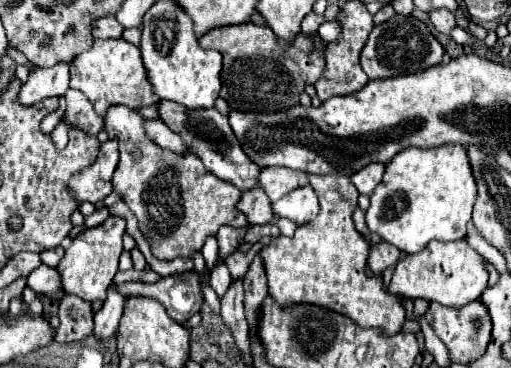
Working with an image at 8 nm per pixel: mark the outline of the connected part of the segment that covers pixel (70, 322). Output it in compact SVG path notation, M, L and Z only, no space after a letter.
M64 296L60 302L60 326L56 330L56 342L76 342L92 334L94 310L92 304L78 296Z

